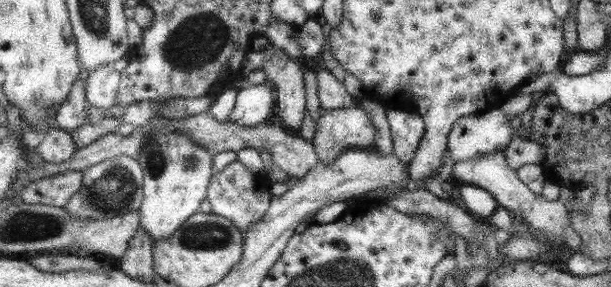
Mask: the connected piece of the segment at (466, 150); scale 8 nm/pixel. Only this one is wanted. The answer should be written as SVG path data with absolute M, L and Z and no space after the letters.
M499 108L491 109L480 114L472 114L464 116L454 126L454 130L450 133L449 148L442 154L442 164L447 161L453 161L453 164L459 161L469 161L482 155L493 154L493 152L503 152L509 148L511 144L511 121L503 111Z

